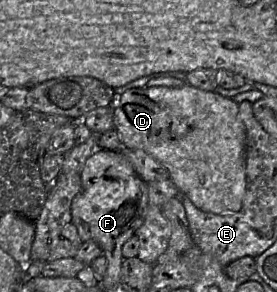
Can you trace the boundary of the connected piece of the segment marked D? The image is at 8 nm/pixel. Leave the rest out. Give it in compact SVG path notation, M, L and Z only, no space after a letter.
M189 84L177 88L131 88L112 105L114 130L123 148L143 150L164 166L179 193L187 196L198 209L232 214L241 210L245 193L245 127L238 114L238 104L231 98Z

